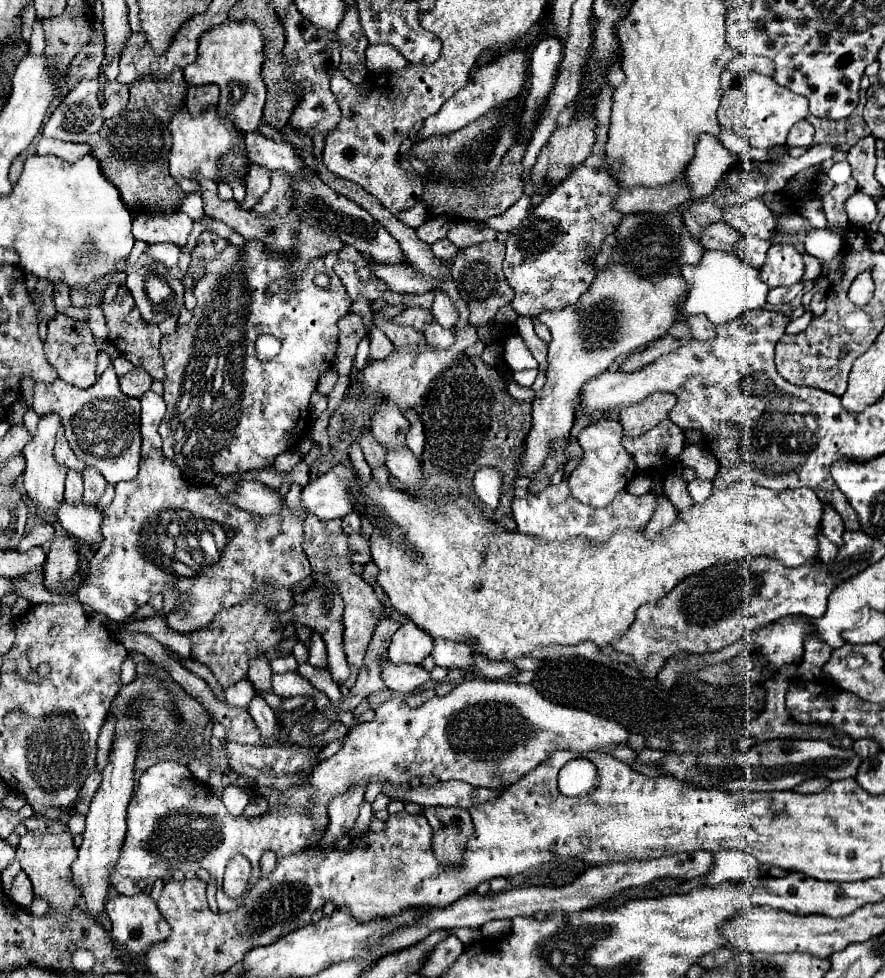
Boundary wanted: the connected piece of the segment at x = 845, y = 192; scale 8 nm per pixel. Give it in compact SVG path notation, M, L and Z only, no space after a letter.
M848 180L846 184L834 186L828 194L822 196L822 204L824 204L824 212L826 212L826 220L834 222L834 224L848 224L846 212L844 212L844 200L854 194L858 190L856 180Z

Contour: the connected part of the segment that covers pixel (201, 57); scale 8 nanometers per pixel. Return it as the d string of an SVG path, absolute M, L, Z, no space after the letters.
M226 20L200 36L198 58L184 68L184 78L190 86L218 84L222 90L218 110L234 120L242 132L256 132L266 100L266 86L260 74L262 62L264 38L260 28L252 20Z

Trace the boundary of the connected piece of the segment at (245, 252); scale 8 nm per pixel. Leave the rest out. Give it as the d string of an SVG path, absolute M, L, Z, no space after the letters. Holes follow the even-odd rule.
M246 240L244 246L234 246L234 244L228 244L220 254L216 254L216 258L212 262L208 262L206 266L206 274L204 278L194 286L194 296L196 296L196 308L192 310L194 312L194 318L184 324L184 326L176 326L176 330L172 334L166 334L162 336L162 342L160 342L160 354L162 354L162 360L164 360L164 370L166 370L166 378L164 378L164 402L166 402L166 416L164 420L160 422L160 436L162 436L162 450L164 450L164 456L168 456L172 462L176 462L180 468L182 466L188 466L192 470L212 470L216 474L242 474L242 472L248 472L248 470L262 470L266 466L272 466L276 456L294 448L300 440L300 436L304 434L304 430L308 428L310 424L310 412L308 412L308 402L310 402L310 396L312 392L316 390L316 384L318 384L318 378L322 372L326 372L336 356L336 348L338 348L338 334L340 334L340 328L338 328L338 320L344 318L346 314L350 314L350 306L352 306L352 298L348 296L342 280L336 276L336 272L332 268L326 268L324 266L324 260L322 258L316 258L316 260L310 260L306 270L302 270L300 276L292 278L288 276L288 268L292 266L292 260L288 260L290 256L284 254L284 252L274 252L274 250L268 250L260 240ZM316 274L326 274L330 276L330 288L324 290L320 286L314 284L314 276ZM262 334L272 334L276 336L280 342L282 342L282 350L278 356L274 356L272 360L258 360L256 356L256 340L258 336Z

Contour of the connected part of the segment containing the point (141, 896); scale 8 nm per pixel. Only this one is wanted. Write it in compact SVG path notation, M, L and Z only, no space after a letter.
M140 890L132 896L114 896L106 900L106 914L112 920L112 938L116 940L116 944L130 956L130 958L138 958L144 960L144 954L158 942L162 942L168 934L168 922L164 920L164 916L160 914L156 902L152 902L150 894L146 890Z

